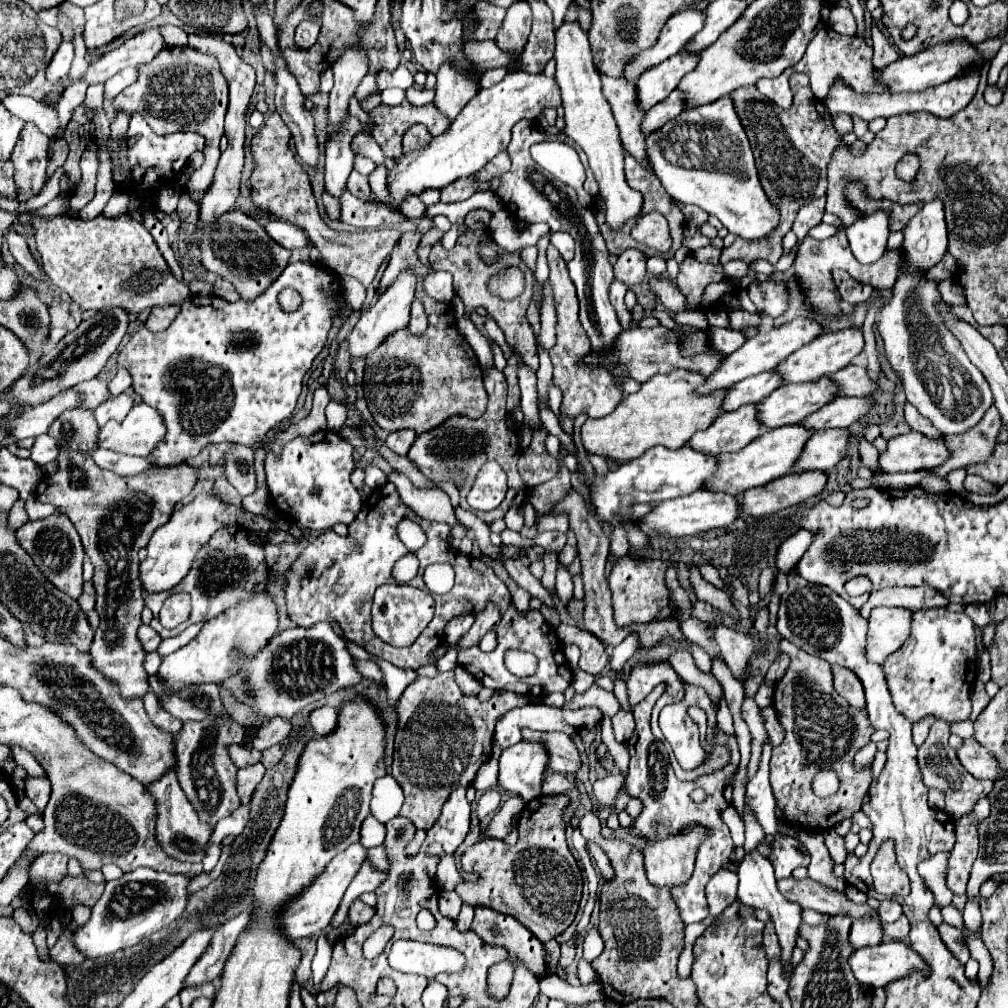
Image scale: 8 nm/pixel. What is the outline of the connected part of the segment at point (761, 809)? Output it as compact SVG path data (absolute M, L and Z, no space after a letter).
M770 740L764 742L762 748L762 758L760 758L760 768L756 772L756 776L748 782L746 788L746 804L750 804L756 812L758 822L762 824L766 834L776 834L778 832L778 820L774 816L774 808L776 808L776 798L772 794L772 788L768 784L768 762L772 756L772 744Z

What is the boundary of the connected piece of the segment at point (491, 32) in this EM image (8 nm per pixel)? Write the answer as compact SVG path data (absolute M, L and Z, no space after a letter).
M476 2L474 12L478 16L478 28L476 28L476 32L464 34L462 42L468 42L468 40L494 40L494 36L498 34L500 24L504 20L506 10L500 8L500 6L488 4L488 2Z

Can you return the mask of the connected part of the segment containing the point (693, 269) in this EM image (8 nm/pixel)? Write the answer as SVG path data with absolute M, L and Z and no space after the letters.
M687 254L679 267L676 283L688 300L688 310L698 310L702 294L712 282L728 282L722 264L702 264L692 254Z

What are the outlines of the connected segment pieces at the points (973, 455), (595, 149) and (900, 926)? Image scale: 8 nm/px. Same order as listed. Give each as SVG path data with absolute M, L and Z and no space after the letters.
M996 406L988 408L988 412L984 412L982 420L974 428L962 434L946 436L948 448L952 448L952 456L940 468L930 468L928 472L944 478L954 468L966 468L968 464L984 462L994 450L1000 426L1000 412L996 412Z
M578 22L562 24L556 32L556 80L560 82L562 106L566 110L566 130L568 134L588 156L590 168L600 184L600 196L606 200L606 222L612 230L617 230L629 218L641 214L642 195L630 188L624 180L624 148L616 120L612 116L610 104L602 94L600 74L592 62L592 52L588 36L582 32Z
M902 916L898 922L884 924L884 934L892 940L904 940L908 936L908 918Z

